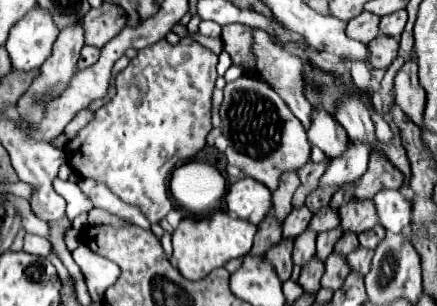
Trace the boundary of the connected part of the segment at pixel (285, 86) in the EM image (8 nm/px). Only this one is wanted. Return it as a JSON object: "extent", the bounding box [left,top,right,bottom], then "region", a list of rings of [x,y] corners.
{"extent":[252,28,310,128],"region":[[[254,28],[252,30],[252,38],[254,38],[254,44],[252,44],[252,54],[256,58],[256,72],[260,74],[260,78],[264,82],[268,82],[272,86],[272,90],[288,104],[288,108],[292,110],[292,114],[304,124],[304,128],[310,128],[310,102],[306,100],[304,96],[304,64],[298,56],[294,56],[292,52],[284,50],[282,46],[278,46],[268,32],[264,30],[258,30]]]}

